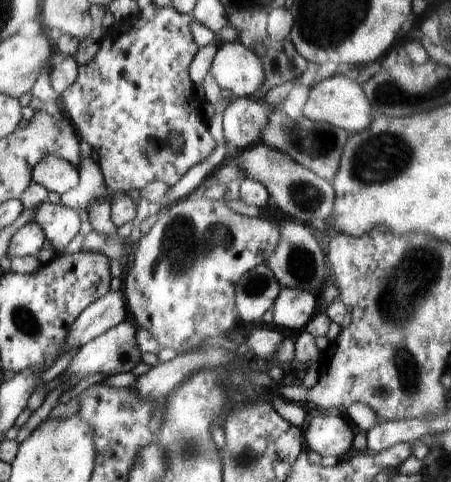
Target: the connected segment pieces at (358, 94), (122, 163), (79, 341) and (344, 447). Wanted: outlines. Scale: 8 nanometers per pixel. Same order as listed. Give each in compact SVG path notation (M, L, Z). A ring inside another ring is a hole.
M336 74L310 87L301 113L310 120L336 125L353 135L367 130L370 126L370 118L372 118L370 106L368 96L365 95L362 86L354 80Z
M172 5L156 9L152 20L132 15L112 23L99 45L94 59L80 66L76 80L60 93L64 102L62 111L73 122L80 138L98 152L97 163L108 190L127 194L131 188L140 190L156 181L164 181L171 187L216 148L206 118L202 116L202 104L188 76L188 66L198 52L190 34L190 15L178 12ZM172 132L183 136L183 147L178 151L169 143Z
M122 291L108 292L102 299L96 299L75 320L60 355L76 346L84 346L128 318L129 313Z
M318 415L306 425L307 448L318 452L326 462L337 461L352 448L354 432L350 426L333 415Z

